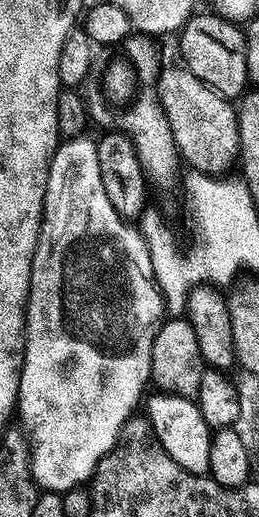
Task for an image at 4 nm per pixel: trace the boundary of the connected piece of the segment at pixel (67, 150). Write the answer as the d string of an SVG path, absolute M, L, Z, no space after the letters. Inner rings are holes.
M79 137L76 139L66 139L59 142L58 148L54 151L54 156L50 162L50 172L48 173L48 185L44 193L44 205L42 206L42 224L40 225L40 233L38 234L38 244L34 250L32 257L32 273L30 274L30 292L28 293L28 301L26 302L26 348L24 349L24 365L20 373L20 385L18 386L18 401L16 404L17 418L22 418L20 424L21 430L26 436L26 441L30 447L30 478L34 480L39 488L46 489L51 486L50 483L53 479L66 479L65 486L67 488L80 487L89 484L90 480L94 478L94 470L97 469L99 461L104 458L106 454L117 447L120 442L122 427L125 425L126 420L131 418L131 415L137 405L143 402L144 394L142 390L145 389L146 383L151 382L150 366L152 365L152 341L156 341L156 333L162 327L164 322L164 304L162 301L162 290L158 288L158 283L154 279L152 273L152 257L148 253L148 245L146 238L142 236L141 230L133 222L122 219L116 209L112 209L112 201L108 201L108 193L104 190L104 181L100 178L100 157L98 156L98 145L93 138L86 139L87 137Z

